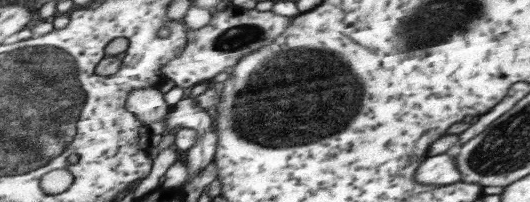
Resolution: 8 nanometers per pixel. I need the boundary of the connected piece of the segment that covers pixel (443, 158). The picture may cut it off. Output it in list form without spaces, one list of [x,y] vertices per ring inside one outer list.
[[[446,152],[429,156],[418,166],[418,171],[414,176],[415,181],[420,184],[438,186],[446,186],[461,180],[453,156]]]

